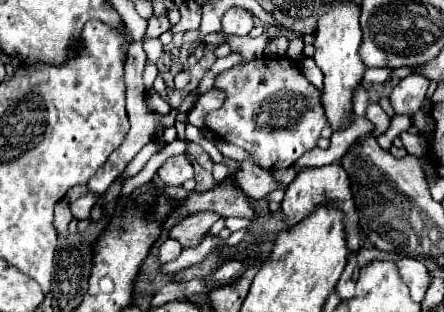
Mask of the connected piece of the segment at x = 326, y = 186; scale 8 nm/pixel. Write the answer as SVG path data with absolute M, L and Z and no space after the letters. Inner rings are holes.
M336 163L324 165L324 167L312 167L312 169L302 169L296 179L288 185L286 197L282 201L282 213L286 215L286 221L290 227L300 223L308 213L312 213L316 207L328 205L334 209L340 209L344 213L344 229L346 229L346 245L350 251L358 251L364 245L364 235L360 233L358 227L358 217L356 217L356 205L352 201L352 191L350 191L350 179L344 173L344 169Z

